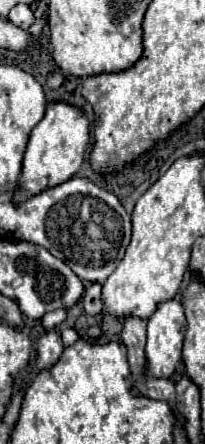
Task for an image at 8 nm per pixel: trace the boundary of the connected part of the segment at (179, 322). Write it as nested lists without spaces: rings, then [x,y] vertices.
[[[178,299],[158,303],[156,311],[148,317],[148,371],[152,375],[170,377],[182,361],[182,343],[188,329],[184,307]]]

